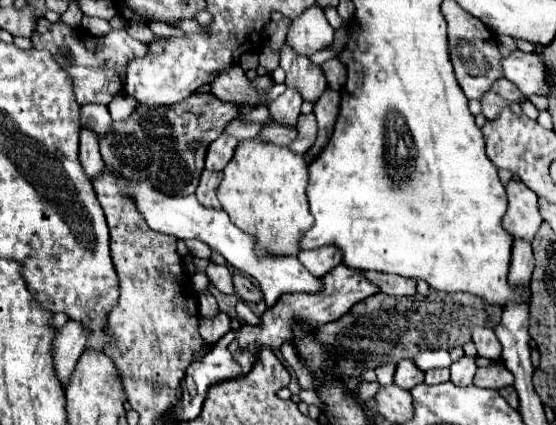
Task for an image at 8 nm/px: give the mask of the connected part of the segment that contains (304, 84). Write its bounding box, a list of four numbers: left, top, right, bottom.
[281,45,327,105]

